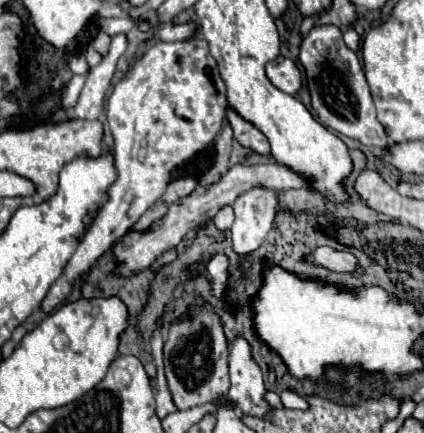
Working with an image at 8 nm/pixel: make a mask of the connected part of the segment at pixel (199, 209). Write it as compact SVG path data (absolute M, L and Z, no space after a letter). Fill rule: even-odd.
M270 162L270 164L254 164L254 166L244 166L244 164L236 164L228 170L228 174L214 186L206 186L206 188L196 188L190 196L178 200L176 204L168 206L168 212L158 218L150 228L138 232L138 230L130 230L116 246L114 246L114 258L116 260L124 260L120 262L120 266L116 268L118 274L122 276L132 276L144 268L148 268L156 256L160 256L164 250L168 248L176 248L180 244L180 240L192 230L196 228L202 220L206 218L214 218L214 214L228 206L228 204L234 204L238 196L242 196L244 192L256 188L256 186L262 186L262 188L272 188L272 190L288 190L288 188L304 188L306 182L294 174L292 170L276 164L276 162Z

